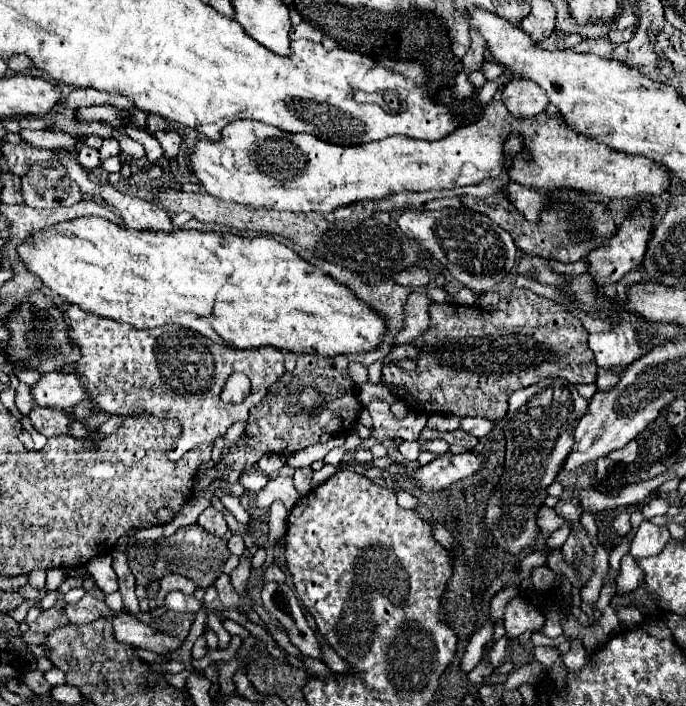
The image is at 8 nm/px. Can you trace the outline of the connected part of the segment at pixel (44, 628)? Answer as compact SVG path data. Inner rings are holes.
M58 600L54 608L40 612L38 620L30 624L30 630L32 630L32 632L46 634L46 632L50 632L50 630L54 630L54 628L66 626L66 624L68 624L68 618L60 612L60 608L62 608L62 606L66 606L66 602L64 602L64 600Z

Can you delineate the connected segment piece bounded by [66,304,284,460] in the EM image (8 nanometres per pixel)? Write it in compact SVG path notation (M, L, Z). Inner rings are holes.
M72 304L66 314L70 336L82 352L82 358L76 362L78 376L82 384L88 386L92 402L96 402L102 412L124 416L148 412L156 418L180 420L182 436L170 448L170 460L178 460L202 442L214 442L214 438L226 434L234 422L246 420L250 408L256 406L276 378L284 374L284 354L274 346L232 350L232 346L220 346L182 326L138 330L110 318L88 314L76 304ZM234 372L246 374L252 382L252 390L244 402L224 404L220 392Z

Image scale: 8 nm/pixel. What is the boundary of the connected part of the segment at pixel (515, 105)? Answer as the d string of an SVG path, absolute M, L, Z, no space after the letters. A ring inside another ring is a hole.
M510 80L504 86L502 102L510 114L518 118L532 118L548 106L546 92L530 80Z

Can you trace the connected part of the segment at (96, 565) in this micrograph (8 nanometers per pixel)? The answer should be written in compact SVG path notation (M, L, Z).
M98 554L96 558L92 558L86 564L88 574L94 578L96 586L104 592L104 594L112 594L118 592L118 576L112 568L112 556L110 554Z

